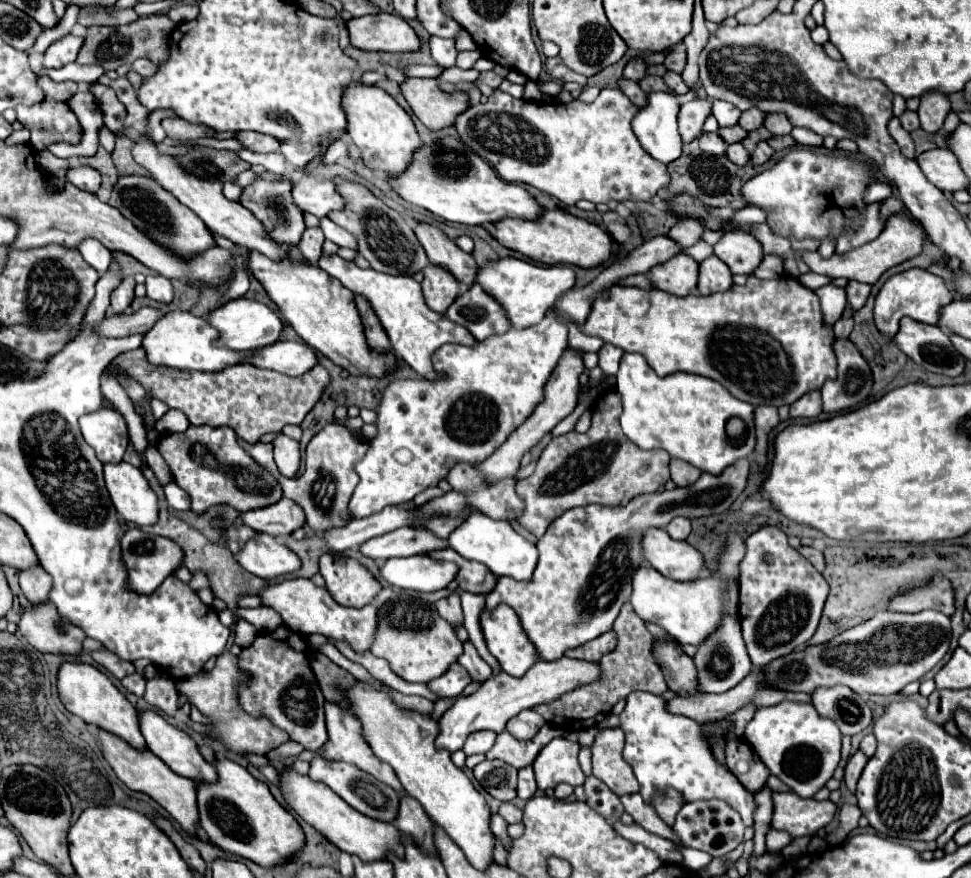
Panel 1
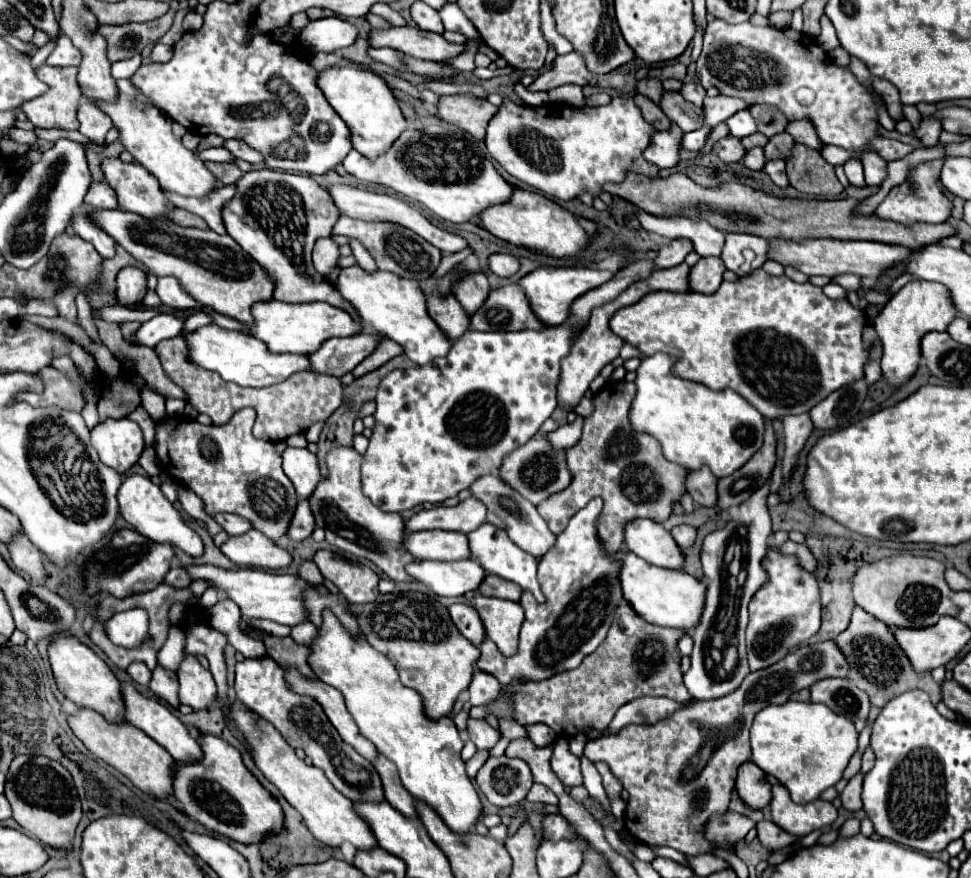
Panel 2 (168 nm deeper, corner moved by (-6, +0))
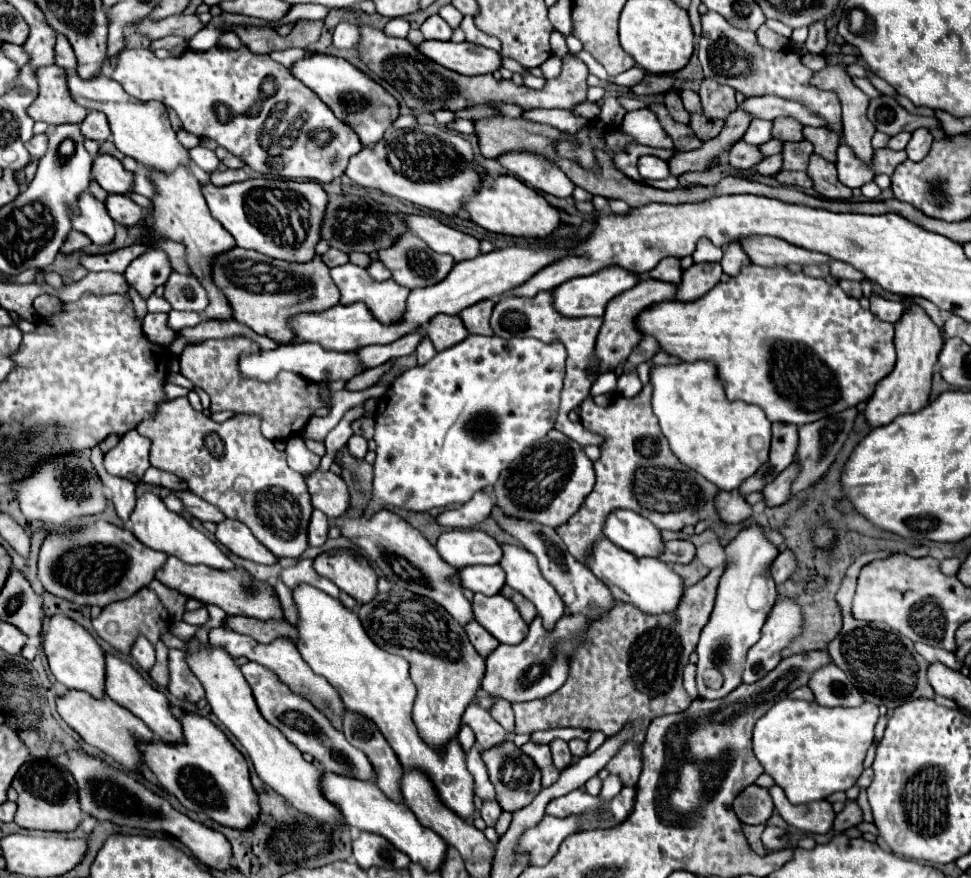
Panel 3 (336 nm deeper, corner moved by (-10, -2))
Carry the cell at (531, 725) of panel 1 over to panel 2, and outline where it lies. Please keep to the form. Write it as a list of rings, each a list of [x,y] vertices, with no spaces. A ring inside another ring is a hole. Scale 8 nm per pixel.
[[[528,726],[526,728],[528,734],[530,734],[530,740],[536,744],[536,746],[548,746],[556,740],[556,736],[552,734],[552,730],[548,730],[548,726]]]

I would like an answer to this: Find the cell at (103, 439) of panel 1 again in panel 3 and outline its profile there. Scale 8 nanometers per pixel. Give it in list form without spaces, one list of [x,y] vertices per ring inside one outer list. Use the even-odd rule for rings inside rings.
[[[130,430],[112,450],[104,454],[104,468],[112,476],[120,476],[130,482],[140,482],[144,472],[150,468],[148,450],[150,440],[140,436],[136,430]]]

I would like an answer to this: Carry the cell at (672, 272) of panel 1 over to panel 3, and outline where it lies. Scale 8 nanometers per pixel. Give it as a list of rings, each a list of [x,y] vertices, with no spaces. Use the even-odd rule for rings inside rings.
[[[640,276],[634,288],[630,288],[628,292],[622,292],[620,296],[612,298],[606,304],[604,324],[600,328],[600,334],[598,334],[596,346],[594,346],[594,362],[596,362],[596,366],[590,366],[588,372],[592,372],[592,374],[604,374],[604,372],[610,372],[616,366],[620,366],[630,356],[630,352],[634,350],[634,346],[638,346],[638,342],[642,340],[642,334],[634,326],[636,316],[644,308],[648,308],[648,306],[652,306],[656,302],[674,300],[676,288],[678,288],[676,284],[668,284],[668,282],[662,282],[662,280],[652,280],[650,276]]]

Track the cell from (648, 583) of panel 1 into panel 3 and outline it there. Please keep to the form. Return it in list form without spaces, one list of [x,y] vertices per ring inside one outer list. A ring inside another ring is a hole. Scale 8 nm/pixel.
[[[600,540],[592,548],[586,566],[600,578],[608,588],[612,588],[612,596],[620,602],[634,604],[640,608],[640,612],[650,614],[650,616],[660,616],[676,610],[676,604],[680,604],[680,596],[684,596],[684,580],[668,568],[658,558],[638,558],[610,540]]]

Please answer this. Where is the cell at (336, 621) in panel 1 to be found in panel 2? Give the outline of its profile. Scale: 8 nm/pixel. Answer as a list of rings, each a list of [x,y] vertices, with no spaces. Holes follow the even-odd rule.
[[[190,564],[186,568],[190,574],[190,580],[204,580],[208,582],[220,596],[230,598],[238,604],[242,618],[260,618],[260,620],[272,620],[286,626],[296,626],[306,618],[306,610],[302,606],[302,594],[308,588],[304,580],[298,576],[278,576],[268,574],[264,570],[252,570],[252,568],[240,568],[240,570],[224,570],[210,564]]]

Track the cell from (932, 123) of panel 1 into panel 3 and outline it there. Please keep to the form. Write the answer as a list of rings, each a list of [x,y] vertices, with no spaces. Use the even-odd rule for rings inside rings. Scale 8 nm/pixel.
[[[926,128],[916,130],[916,132],[912,134],[912,140],[910,140],[910,142],[908,142],[908,146],[906,146],[908,158],[910,158],[910,160],[914,160],[914,162],[922,160],[922,158],[930,152],[932,142],[934,142],[934,136],[930,134],[930,130],[926,130]]]

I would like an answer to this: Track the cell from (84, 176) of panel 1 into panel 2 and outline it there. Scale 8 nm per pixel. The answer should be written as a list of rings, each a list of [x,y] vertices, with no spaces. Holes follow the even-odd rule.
[[[92,182],[88,194],[84,196],[84,202],[90,204],[92,208],[96,208],[96,210],[114,210],[114,208],[118,208],[118,198],[106,182]]]

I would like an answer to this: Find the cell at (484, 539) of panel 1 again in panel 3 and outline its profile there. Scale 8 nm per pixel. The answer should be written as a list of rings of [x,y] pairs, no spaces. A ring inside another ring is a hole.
[[[514,544],[500,546],[504,552],[500,566],[506,572],[506,584],[524,594],[536,606],[540,618],[544,620],[544,628],[552,630],[556,620],[564,614],[564,602],[552,584],[540,574],[536,556]]]

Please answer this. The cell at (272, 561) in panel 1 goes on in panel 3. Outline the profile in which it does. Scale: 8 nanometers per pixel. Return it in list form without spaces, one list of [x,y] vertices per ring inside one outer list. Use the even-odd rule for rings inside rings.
[[[224,520],[218,524],[216,538],[236,556],[258,562],[258,564],[276,564],[278,558],[268,552],[250,532],[246,524],[240,524],[238,520]]]

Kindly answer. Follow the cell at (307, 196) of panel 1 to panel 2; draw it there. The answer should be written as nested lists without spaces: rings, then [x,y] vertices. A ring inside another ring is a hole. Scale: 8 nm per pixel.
[[[344,184],[332,186],[332,188],[330,188],[330,194],[332,194],[332,200],[336,202],[340,214],[344,214],[344,216],[358,218],[358,220],[366,220],[366,222],[392,222],[392,224],[404,226],[404,228],[408,228],[408,230],[414,230],[418,236],[422,236],[424,240],[428,240],[432,246],[436,246],[436,248],[442,250],[442,252],[460,252],[460,250],[468,248],[468,242],[466,242],[462,236],[456,236],[456,234],[450,234],[450,232],[446,232],[446,230],[436,228],[434,224],[430,224],[430,222],[420,214],[420,210],[416,210],[414,206],[402,202],[402,200],[396,198],[396,196],[376,194],[376,192],[368,192],[368,190],[360,190],[360,188],[352,188],[352,186],[344,186]]]

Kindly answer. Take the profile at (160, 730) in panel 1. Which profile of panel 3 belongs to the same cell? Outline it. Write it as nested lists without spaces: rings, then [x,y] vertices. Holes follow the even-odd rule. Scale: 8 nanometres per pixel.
[[[106,656],[106,694],[126,710],[130,710],[134,716],[138,716],[154,734],[156,738],[164,742],[184,742],[184,732],[182,724],[172,716],[170,712],[170,702],[168,698],[152,688],[128,662],[120,660],[118,656]]]

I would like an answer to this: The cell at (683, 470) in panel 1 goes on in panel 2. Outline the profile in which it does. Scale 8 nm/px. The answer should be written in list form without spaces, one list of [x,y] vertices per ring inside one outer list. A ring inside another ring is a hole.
[[[708,468],[688,472],[686,488],[688,488],[688,494],[694,498],[694,502],[698,506],[704,506],[704,508],[714,508],[716,506],[718,478],[712,476]]]

